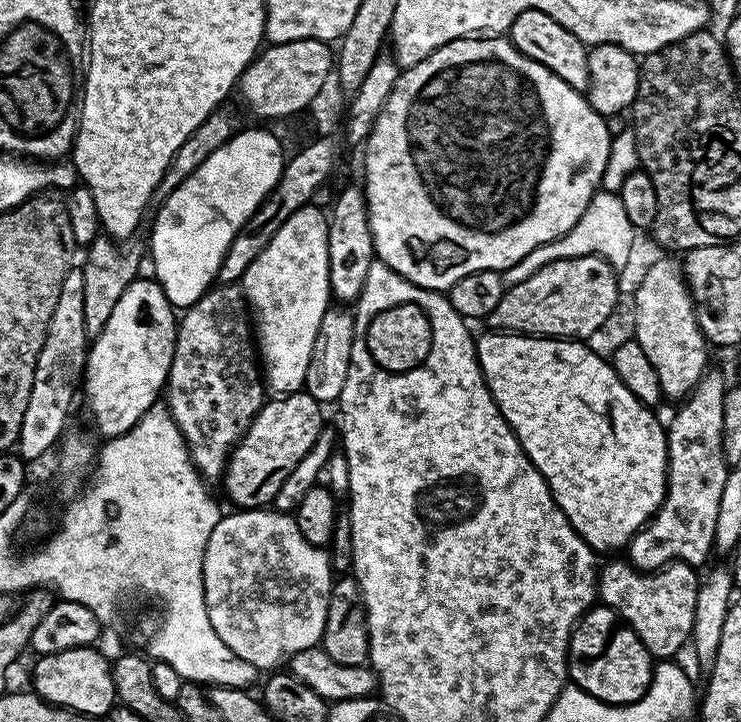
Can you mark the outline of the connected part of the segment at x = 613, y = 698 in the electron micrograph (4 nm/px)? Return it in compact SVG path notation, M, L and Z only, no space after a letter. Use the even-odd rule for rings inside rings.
M589 608L572 629L572 637L568 643L568 679L575 687L598 698L604 704L633 704L641 700L652 685L653 671L654 657L646 650L642 638L638 638L634 629L623 623L611 608Z

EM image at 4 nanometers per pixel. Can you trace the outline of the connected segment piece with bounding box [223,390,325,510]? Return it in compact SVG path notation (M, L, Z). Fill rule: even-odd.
M289 392L283 398L272 399L254 417L226 461L224 488L240 510L271 505L290 470L312 449L325 427L322 406L308 392Z

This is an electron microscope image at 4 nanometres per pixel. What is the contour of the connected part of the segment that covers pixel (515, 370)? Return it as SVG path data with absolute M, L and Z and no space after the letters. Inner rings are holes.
M499 330L485 331L484 337L476 340L476 361L484 371L484 381L488 383L490 394L500 408L505 422L512 427L514 435L520 439L525 454L532 465L540 471L542 478L548 483L556 505L566 514L570 526L592 547L597 554L608 552L611 548L623 549L628 541L655 516L664 501L664 490L668 487L668 433L665 425L655 416L653 409L644 404L618 378L618 374L607 359L604 360L592 348L587 348L580 338L549 338L547 336L525 336Z

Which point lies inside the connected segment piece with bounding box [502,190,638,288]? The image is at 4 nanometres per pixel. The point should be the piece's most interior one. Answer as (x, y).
(603, 230)

